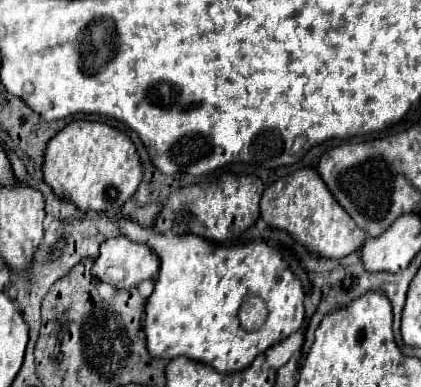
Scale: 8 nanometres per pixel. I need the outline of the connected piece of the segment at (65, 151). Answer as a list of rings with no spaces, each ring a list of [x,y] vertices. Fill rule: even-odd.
[[[75,120],[57,132],[45,150],[43,180],[61,200],[73,202],[81,212],[115,212],[141,184],[143,170],[135,144],[121,130],[91,120]]]

